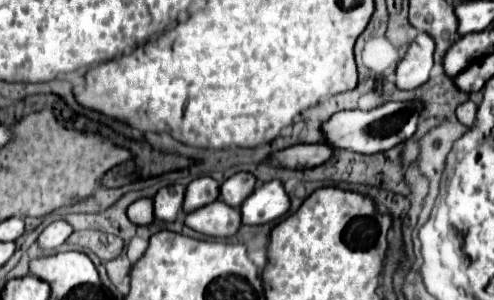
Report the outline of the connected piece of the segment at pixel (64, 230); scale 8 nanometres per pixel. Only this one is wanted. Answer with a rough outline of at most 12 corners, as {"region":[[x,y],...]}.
{"region":[[48,224],[38,236],[44,250],[56,250],[72,234],[72,226]]}

